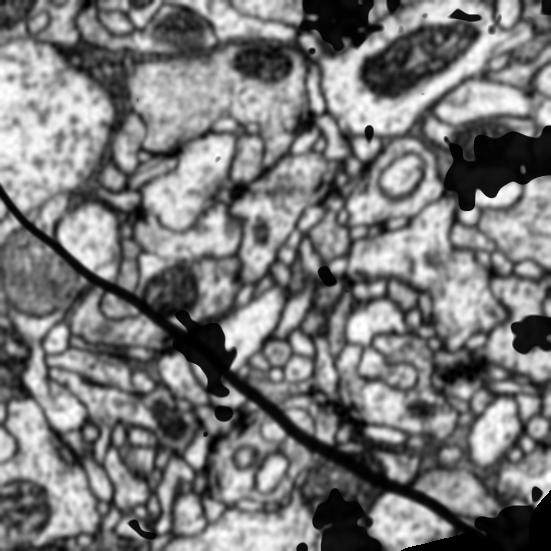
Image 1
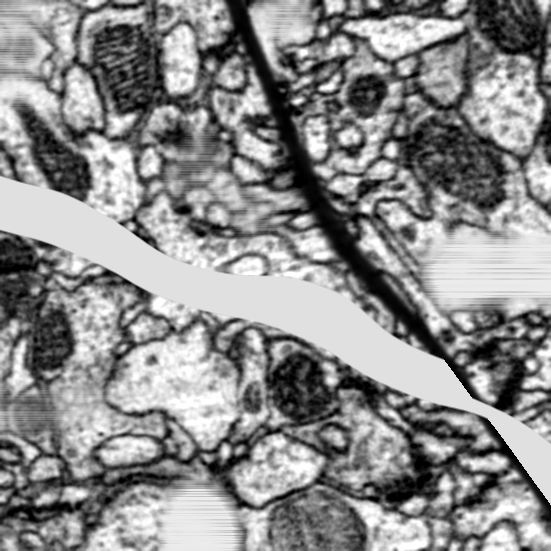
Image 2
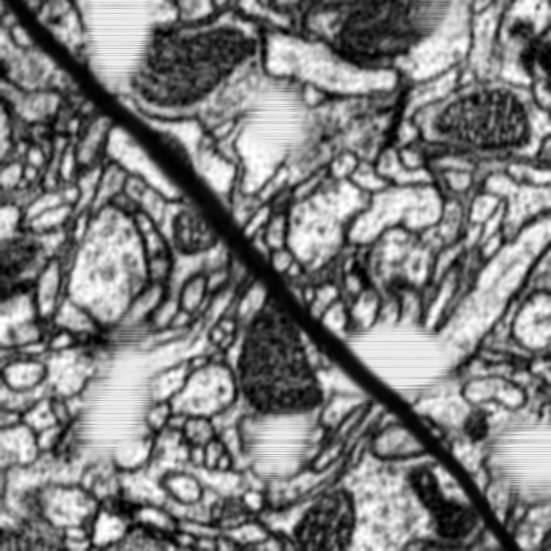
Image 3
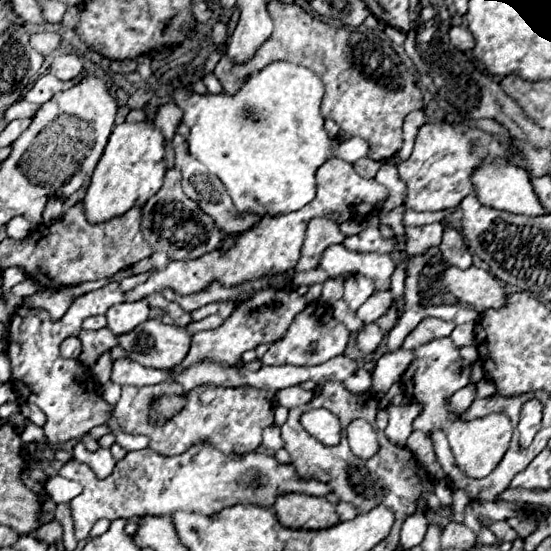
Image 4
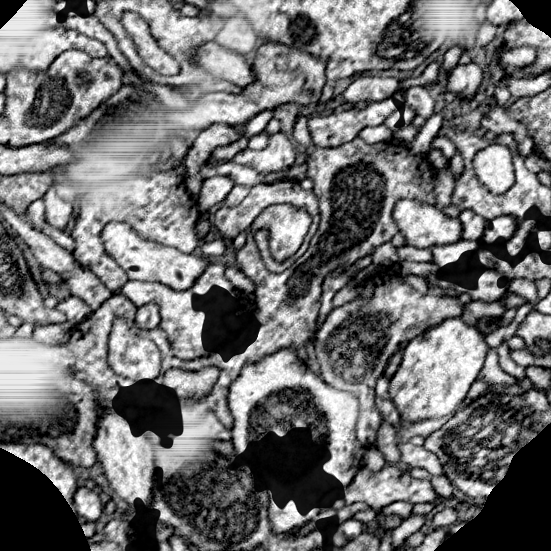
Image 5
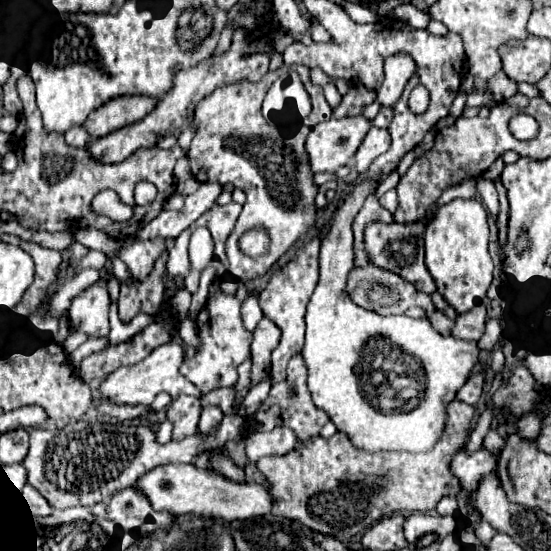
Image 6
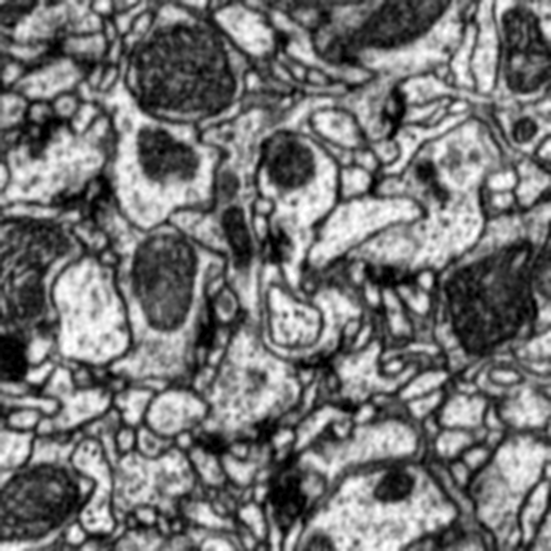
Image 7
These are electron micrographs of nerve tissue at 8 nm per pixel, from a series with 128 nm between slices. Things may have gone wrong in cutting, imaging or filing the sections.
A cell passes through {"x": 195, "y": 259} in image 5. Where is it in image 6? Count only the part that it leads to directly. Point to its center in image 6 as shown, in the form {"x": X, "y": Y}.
{"x": 138, "y": 383}

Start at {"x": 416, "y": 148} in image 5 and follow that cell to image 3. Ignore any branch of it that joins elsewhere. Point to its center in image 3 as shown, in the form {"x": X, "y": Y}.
{"x": 254, "y": 501}

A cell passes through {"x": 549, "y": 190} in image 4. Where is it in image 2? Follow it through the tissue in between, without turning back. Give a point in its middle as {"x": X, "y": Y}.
{"x": 57, "y": 18}

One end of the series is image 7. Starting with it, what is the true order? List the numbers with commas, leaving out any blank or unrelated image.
7, 5, 3, 6, 4, 2, 1

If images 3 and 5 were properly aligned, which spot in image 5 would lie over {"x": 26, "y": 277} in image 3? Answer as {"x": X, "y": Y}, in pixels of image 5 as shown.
{"x": 494, "y": 424}

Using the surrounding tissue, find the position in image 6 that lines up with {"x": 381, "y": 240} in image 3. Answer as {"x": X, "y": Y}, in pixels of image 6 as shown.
{"x": 166, "y": 336}

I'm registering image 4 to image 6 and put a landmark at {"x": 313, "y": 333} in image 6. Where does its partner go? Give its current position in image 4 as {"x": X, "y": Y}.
{"x": 282, "y": 207}

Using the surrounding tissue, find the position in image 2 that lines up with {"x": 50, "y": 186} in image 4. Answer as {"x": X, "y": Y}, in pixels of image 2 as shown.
{"x": 349, "y": 518}

